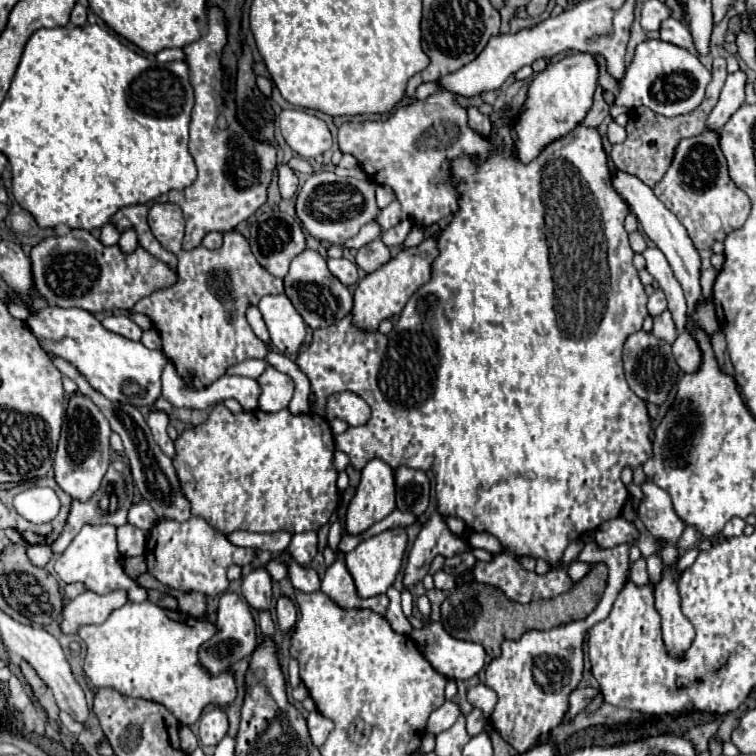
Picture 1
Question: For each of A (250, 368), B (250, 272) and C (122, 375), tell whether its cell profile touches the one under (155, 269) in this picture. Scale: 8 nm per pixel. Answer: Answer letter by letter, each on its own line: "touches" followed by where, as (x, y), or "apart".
A: apart
B: touches (155, 290)
C: touches (72, 307)

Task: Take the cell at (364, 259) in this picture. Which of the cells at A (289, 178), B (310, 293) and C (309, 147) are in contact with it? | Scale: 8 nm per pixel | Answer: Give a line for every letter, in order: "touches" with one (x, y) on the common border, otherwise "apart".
A: apart
B: apart
C: apart

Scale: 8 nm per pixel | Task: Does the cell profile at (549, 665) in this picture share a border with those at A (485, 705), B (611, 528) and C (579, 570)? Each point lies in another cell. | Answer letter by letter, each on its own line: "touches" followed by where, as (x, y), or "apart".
A: touches (496, 696)
B: touches (613, 546)
C: touches (584, 562)

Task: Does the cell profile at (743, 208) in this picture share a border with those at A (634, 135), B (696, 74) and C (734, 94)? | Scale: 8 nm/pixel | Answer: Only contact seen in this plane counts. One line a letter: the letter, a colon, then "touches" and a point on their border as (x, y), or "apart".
A: touches (674, 153)
B: apart
C: touches (712, 128)

